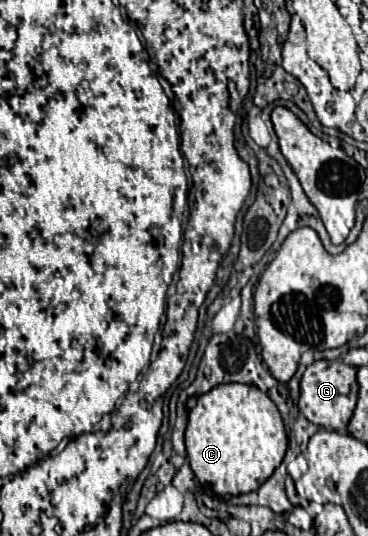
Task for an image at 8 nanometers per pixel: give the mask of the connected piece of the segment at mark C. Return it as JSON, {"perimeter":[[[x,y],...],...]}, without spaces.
{"perimeter":[[[242,383],[218,385],[212,391],[200,395],[196,407],[188,415],[188,427],[186,427],[188,463],[196,479],[218,497],[236,497],[258,489],[258,485],[262,485],[262,481],[266,481],[266,477],[270,477],[270,473],[274,473],[274,469],[282,463],[286,447],[288,447],[288,435],[278,407],[266,393],[262,393],[254,385],[242,385]]]}

